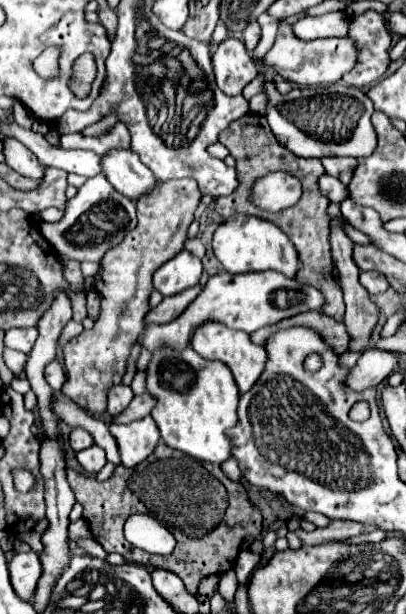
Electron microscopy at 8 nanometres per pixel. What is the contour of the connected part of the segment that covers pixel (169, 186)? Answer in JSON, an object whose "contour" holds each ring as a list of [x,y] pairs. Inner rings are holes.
{"contour":[[[194,178],[160,182],[156,188],[156,196],[148,196],[148,200],[140,200],[140,204],[136,204],[138,226],[126,236],[124,244],[112,248],[112,252],[108,252],[108,256],[104,256],[104,260],[100,262],[100,282],[96,282],[96,290],[102,294],[100,318],[96,320],[92,330],[84,330],[62,348],[68,374],[62,392],[78,406],[96,414],[106,412],[108,388],[120,384],[130,346],[136,342],[138,334],[144,328],[142,320],[144,314],[150,310],[148,296],[152,292],[152,274],[166,260],[174,258],[182,250],[188,226],[194,220],[200,198],[202,192]],[[86,368],[94,368],[100,372],[100,380],[94,386],[84,378]]]}

